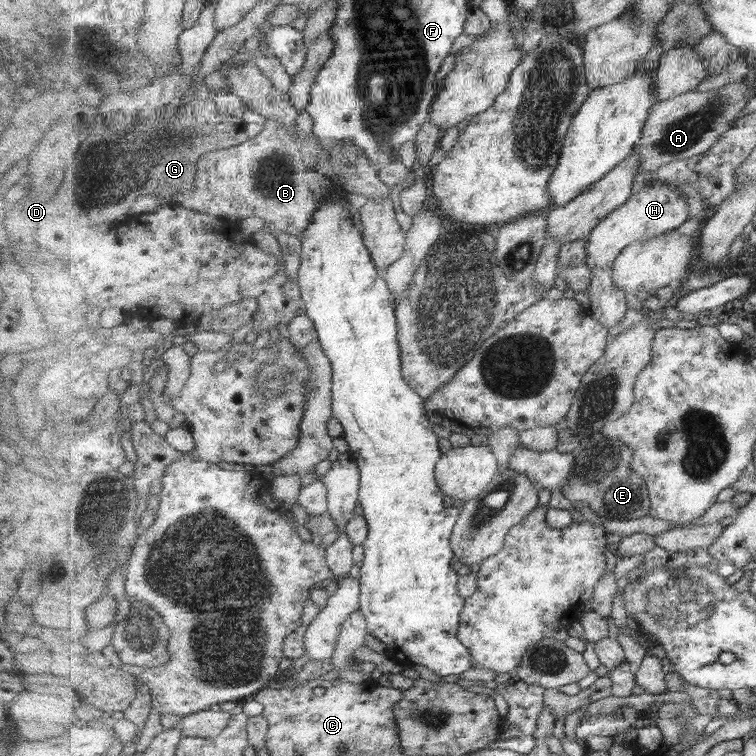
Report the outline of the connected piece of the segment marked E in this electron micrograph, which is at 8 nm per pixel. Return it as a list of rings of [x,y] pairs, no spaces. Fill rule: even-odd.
[[[603,439],[606,442],[597,443],[593,450],[584,445],[576,452],[574,477],[569,477],[569,481],[561,485],[560,492],[571,502],[576,498],[591,503],[591,508],[605,518],[627,520],[647,516],[652,502],[643,477],[631,467],[633,449],[619,440]]]

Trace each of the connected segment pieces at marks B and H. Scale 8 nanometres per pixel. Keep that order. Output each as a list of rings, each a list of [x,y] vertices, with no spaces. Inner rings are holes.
[[[267,119],[263,130],[251,140],[203,153],[196,162],[195,185],[175,193],[175,202],[228,221],[257,216],[265,221],[266,231],[281,230],[300,237],[325,200],[349,193],[340,183],[305,166],[302,149],[287,128]]]
[[[654,182],[651,187],[643,187],[633,195],[621,208],[614,210],[587,240],[586,264],[590,270],[595,267],[613,267],[623,249],[635,241],[645,241],[683,226],[691,216],[687,197],[681,194],[680,188],[666,183]]]

